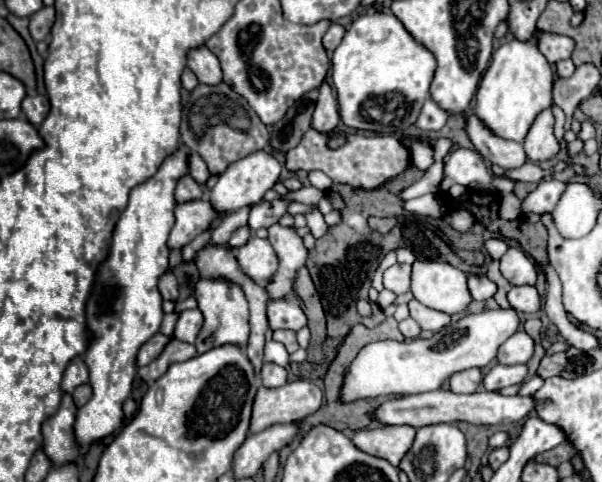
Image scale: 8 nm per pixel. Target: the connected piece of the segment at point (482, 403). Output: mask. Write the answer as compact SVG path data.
M430 391L420 395L404 395L384 401L374 413L372 419L382 425L412 425L412 427L424 427L424 425L436 425L436 423L470 423L470 425L508 425L524 419L534 409L532 397L504 397L502 393L490 393L490 391L476 391L470 395L456 395L452 391Z

